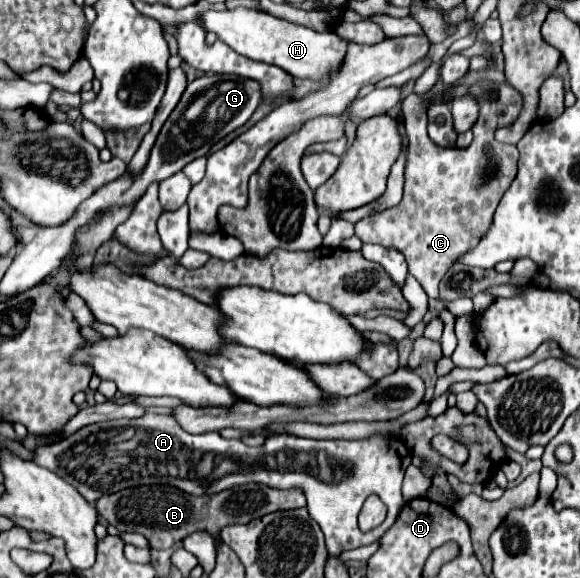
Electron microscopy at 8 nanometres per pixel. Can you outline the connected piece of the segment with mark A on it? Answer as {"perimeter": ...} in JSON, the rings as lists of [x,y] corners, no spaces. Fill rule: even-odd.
{"perimeter":[[[146,414],[136,420],[110,420],[98,422],[80,428],[72,436],[36,448],[36,458],[40,466],[56,472],[68,484],[72,484],[88,504],[94,504],[104,494],[114,494],[122,488],[142,486],[142,484],[172,484],[180,486],[184,492],[202,496],[202,494],[216,494],[220,490],[232,488],[236,484],[258,482],[272,488],[302,488],[310,506],[310,516],[318,522],[326,536],[326,548],[330,554],[342,554],[346,550],[356,549],[366,544],[376,542],[398,518],[400,510],[404,508],[404,500],[400,494],[402,478],[406,466],[412,462],[412,452],[404,444],[402,438],[394,434],[372,434],[362,440],[312,440],[312,438],[298,438],[288,434],[268,436],[262,446],[246,446],[242,440],[224,440],[218,432],[204,432],[204,434],[188,434],[172,416],[158,416]],[[370,494],[378,494],[380,500],[388,506],[386,520],[370,532],[362,532],[358,526],[358,515],[364,500]]]}

